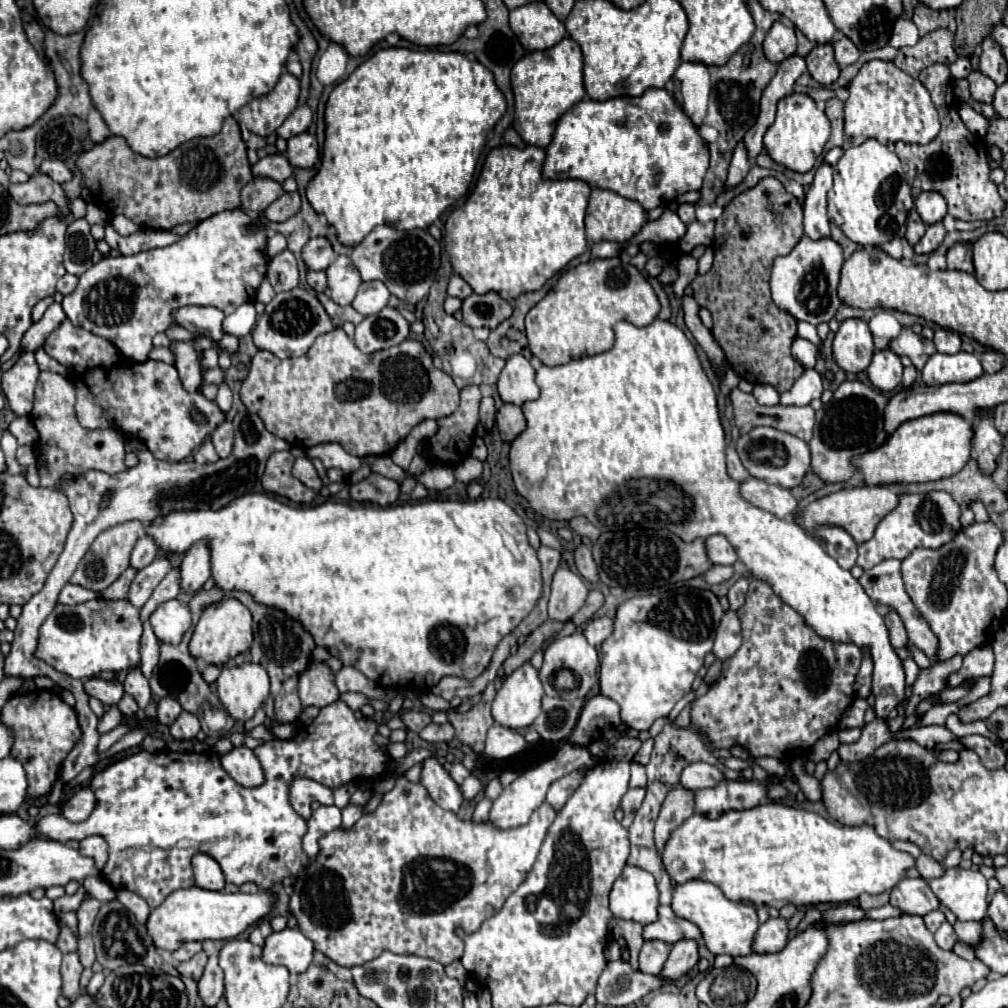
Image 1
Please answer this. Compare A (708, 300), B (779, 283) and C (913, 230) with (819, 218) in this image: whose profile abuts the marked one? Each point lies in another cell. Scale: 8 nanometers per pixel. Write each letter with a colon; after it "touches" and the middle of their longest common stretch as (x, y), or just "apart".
A: touches (803, 217)
B: touches (816, 239)
C: apart

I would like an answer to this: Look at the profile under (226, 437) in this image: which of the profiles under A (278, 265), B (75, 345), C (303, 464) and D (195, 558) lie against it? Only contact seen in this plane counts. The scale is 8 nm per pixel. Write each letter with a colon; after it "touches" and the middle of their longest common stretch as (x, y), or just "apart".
A: apart
B: touches (216, 427)
C: apart
D: apart

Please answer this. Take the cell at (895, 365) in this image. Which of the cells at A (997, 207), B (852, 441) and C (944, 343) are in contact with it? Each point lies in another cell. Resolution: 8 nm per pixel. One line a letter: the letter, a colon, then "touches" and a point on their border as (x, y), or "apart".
A: apart
B: touches (876, 387)
C: apart

